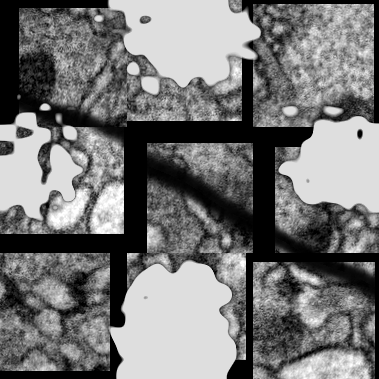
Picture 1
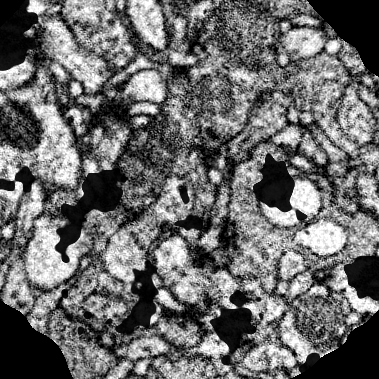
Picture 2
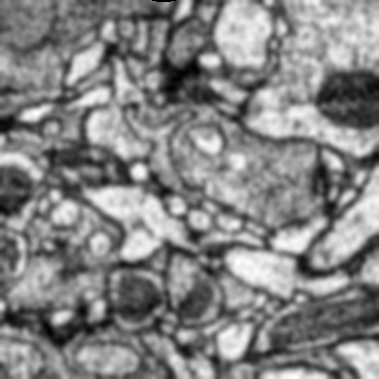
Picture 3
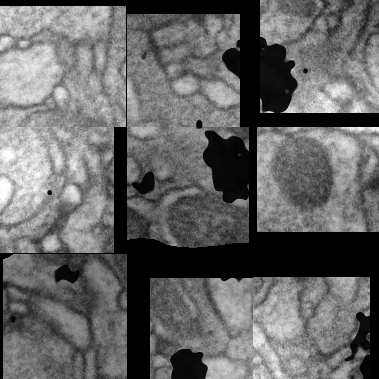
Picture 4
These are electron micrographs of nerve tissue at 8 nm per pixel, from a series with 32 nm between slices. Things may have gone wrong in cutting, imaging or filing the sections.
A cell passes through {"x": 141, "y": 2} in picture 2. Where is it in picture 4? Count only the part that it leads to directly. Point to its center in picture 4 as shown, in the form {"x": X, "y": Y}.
{"x": 111, "y": 325}

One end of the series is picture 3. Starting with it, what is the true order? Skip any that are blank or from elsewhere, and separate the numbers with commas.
3, 4, 1, 2

